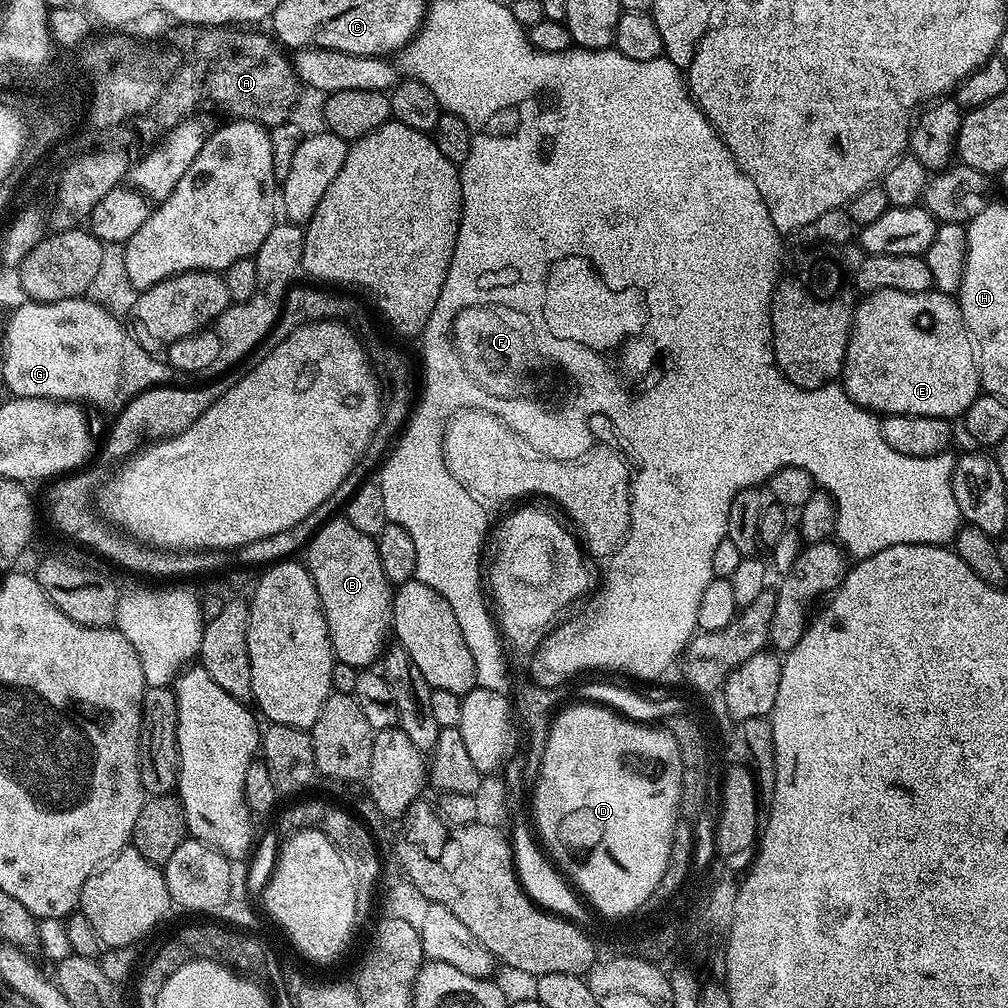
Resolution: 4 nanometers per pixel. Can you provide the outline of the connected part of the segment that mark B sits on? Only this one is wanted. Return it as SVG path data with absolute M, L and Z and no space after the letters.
M347 518L327 520L318 529L306 545L306 567L312 574L312 581L320 595L320 605L328 623L328 633L332 639L332 655L339 663L349 664L358 670L367 669L381 659L385 651L384 639L390 636L392 626L393 585L388 583L386 574L382 574L382 562L378 558L376 541L350 526Z

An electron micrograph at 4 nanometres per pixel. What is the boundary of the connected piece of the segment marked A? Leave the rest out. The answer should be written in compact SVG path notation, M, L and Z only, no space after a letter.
M230 26L227 32L210 32L208 36L204 36L204 44L200 44L200 56L204 56L200 68L204 72L204 84L200 84L198 94L203 101L205 98L206 101L217 104L229 117L252 120L264 127L273 128L289 121L302 86L289 53L267 31L252 31L256 30L241 30Z

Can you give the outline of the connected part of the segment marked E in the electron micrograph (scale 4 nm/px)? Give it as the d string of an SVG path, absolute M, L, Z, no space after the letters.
M935 290L867 293L852 314L852 337L848 339L842 387L855 404L884 416L933 416L946 421L951 421L952 416L963 417L982 389L974 341L964 326L957 297Z

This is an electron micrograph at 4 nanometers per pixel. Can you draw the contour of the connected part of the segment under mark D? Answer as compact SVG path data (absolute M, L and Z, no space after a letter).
M573 703L560 717L551 721L548 730L548 739L545 742L544 756L541 758L539 775L535 777L536 786L536 824L540 827L538 836L545 844L548 843L547 851L551 859L558 865L560 872L579 891L583 899L596 900L604 911L627 910L647 896L650 885L656 884L658 874L664 868L664 855L666 855L666 842L670 840L672 833L672 808L674 806L674 790L680 787L680 775L686 771L686 765L680 753L681 741L675 740L668 732L656 728L660 726L649 726L647 723L636 723L609 707L595 704L594 706L582 706Z

